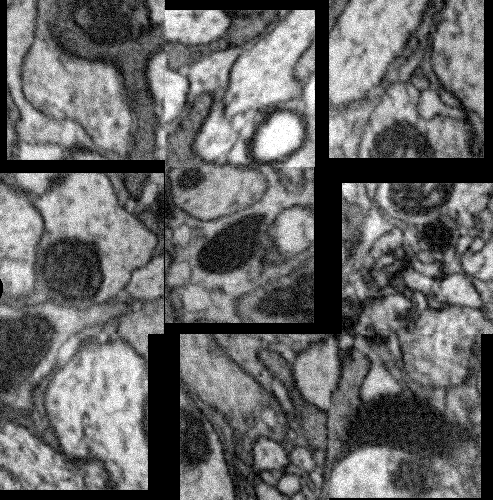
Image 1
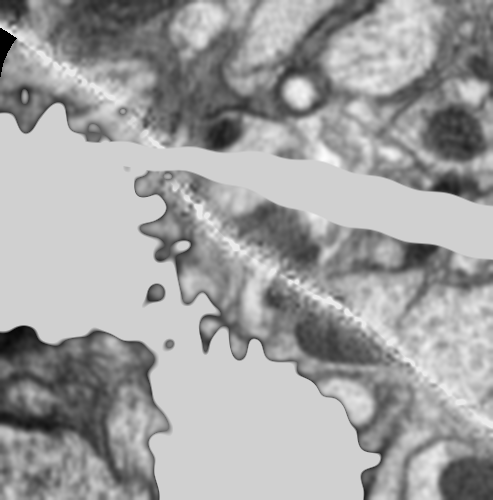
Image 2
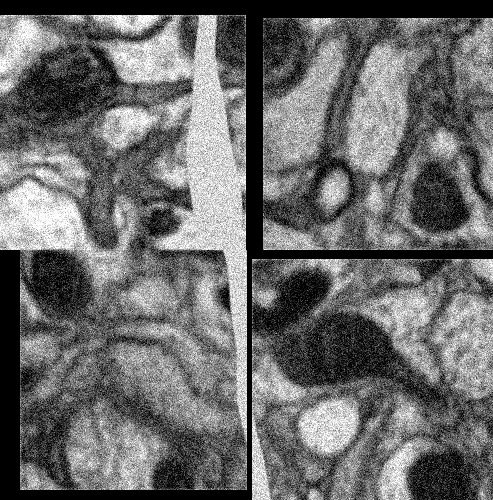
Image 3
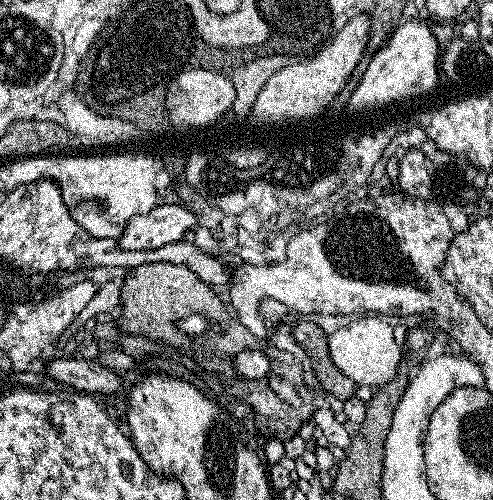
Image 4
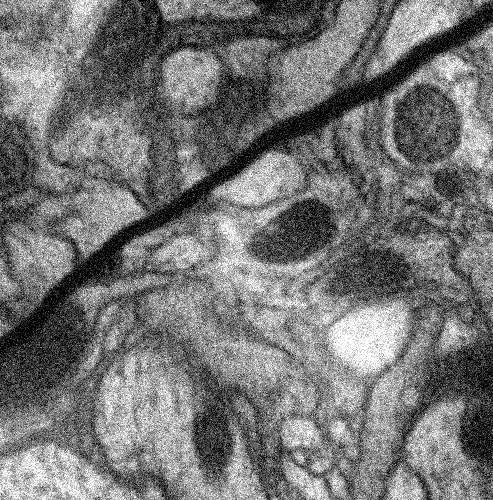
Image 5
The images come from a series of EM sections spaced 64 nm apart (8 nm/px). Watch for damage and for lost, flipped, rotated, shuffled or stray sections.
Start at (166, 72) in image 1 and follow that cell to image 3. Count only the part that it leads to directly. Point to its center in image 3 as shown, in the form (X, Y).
(124, 127)

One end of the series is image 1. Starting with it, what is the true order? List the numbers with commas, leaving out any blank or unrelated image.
1, 5, 3, 2, 4

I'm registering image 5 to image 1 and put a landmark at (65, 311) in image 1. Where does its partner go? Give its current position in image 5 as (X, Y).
(93, 287)

